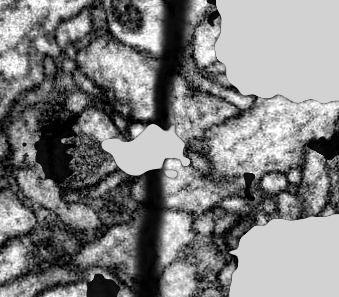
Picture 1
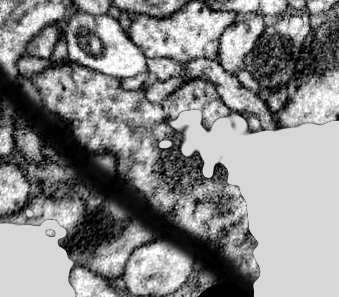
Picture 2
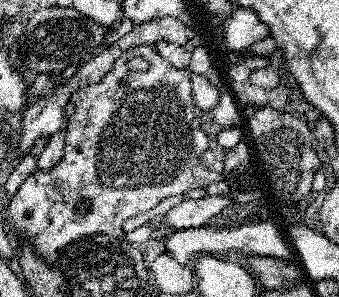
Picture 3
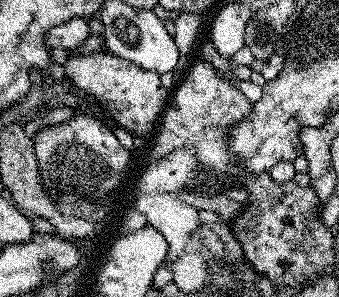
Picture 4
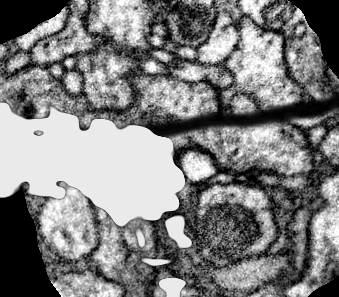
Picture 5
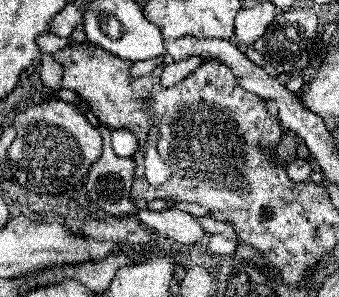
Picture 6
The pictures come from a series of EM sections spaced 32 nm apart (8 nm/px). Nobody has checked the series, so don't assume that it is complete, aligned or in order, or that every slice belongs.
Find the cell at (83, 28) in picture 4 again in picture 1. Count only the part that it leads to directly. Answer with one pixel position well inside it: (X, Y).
(75, 29)

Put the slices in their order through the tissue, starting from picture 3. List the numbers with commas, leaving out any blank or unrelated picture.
3, 6, 2, 5, 4, 1

